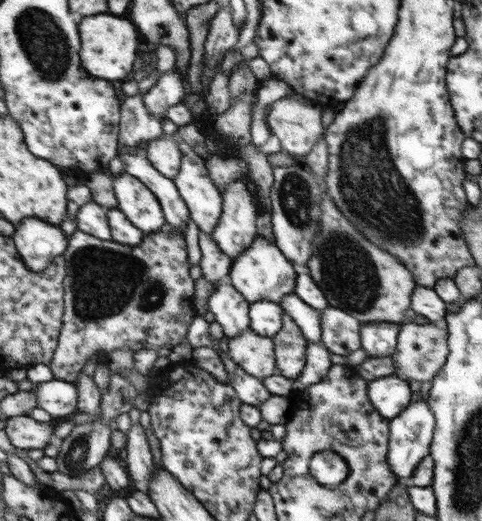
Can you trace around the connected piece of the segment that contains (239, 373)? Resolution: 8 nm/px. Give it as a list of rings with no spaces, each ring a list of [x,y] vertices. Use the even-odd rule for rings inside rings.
[[[229,352],[227,354],[220,353],[220,355],[230,371],[228,376],[230,384],[235,387],[243,403],[260,407],[272,397],[272,392],[263,384],[263,381],[237,365],[230,358]]]

